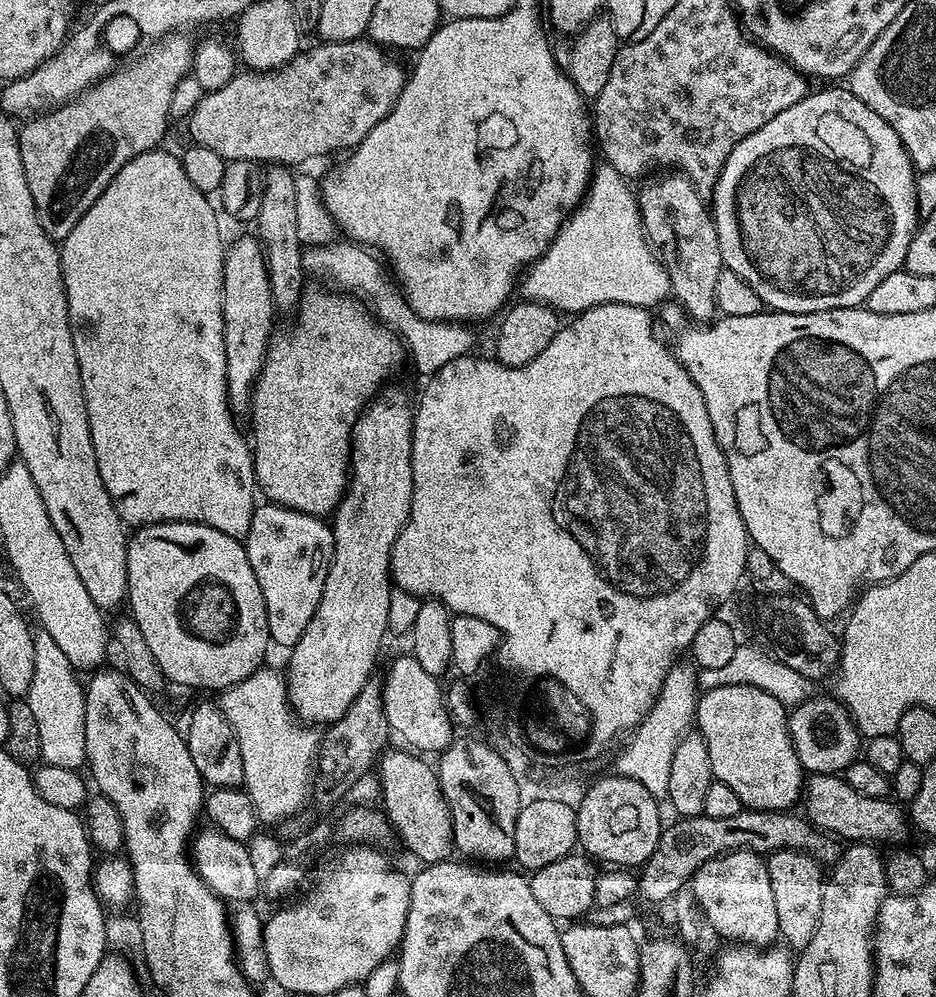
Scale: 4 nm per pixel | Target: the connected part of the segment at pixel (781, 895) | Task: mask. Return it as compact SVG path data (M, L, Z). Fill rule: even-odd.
M778 849L767 853L766 863L770 874L770 890L774 890L774 906L778 909L779 939L789 949L802 950L810 938L814 938L814 930L818 926L825 873L820 873L821 865L815 859L794 849Z

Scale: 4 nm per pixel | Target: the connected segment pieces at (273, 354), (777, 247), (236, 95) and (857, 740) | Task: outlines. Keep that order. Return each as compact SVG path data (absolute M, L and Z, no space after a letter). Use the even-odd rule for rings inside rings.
M311 290L305 291L301 295L298 311L295 313L296 321L293 322L292 329L289 332L277 331L268 345L268 355L264 358L260 377L257 378L256 385L252 388L252 407L250 409L250 417L252 416L250 447L259 495L265 501L321 518L336 511L336 507L340 505L340 499L344 497L344 492L348 489L352 459L352 428L355 427L357 418L360 417L360 413L364 411L369 401L381 391L381 389L379 390L380 384L386 383L403 366L404 360L406 364L406 349L400 337L390 331L388 325L381 324L376 319L363 299L352 294L342 295L346 296L339 296L336 292L311 292Z
M824 86L821 87L824 88L821 92L816 92L816 90L809 91L808 95L801 98L797 104L790 106L790 110L782 110L782 114L770 118L770 122L766 122L766 126L754 130L754 134L750 134L736 143L734 150L730 150L730 154L718 174L718 182L712 187L710 193L710 211L712 213L712 221L716 223L718 250L722 254L724 267L734 270L734 274L738 274L738 278L742 278L742 282L746 282L750 286L750 290L754 290L754 294L758 294L761 305L767 306L773 312L821 312L822 310L830 310L831 308L855 308L863 305L868 299L870 290L874 290L874 286L878 286L878 282L882 282L882 278L886 278L890 274L903 269L906 250L910 250L912 236L916 233L918 227L918 217L916 215L916 178L918 173L912 167L910 158L906 154L906 150L902 146L898 134L894 134L891 126L882 118L878 118L878 114L874 114L874 110L870 110L870 106L866 106L866 102L862 102L847 87L836 87L840 86Z
M361 38L340 43L317 43L317 48L301 50L288 64L277 68L275 72L237 71L236 77L222 90L214 90L205 94L202 102L191 116L187 117L189 141L192 144L206 146L206 150L214 150L214 154L222 154L229 160L265 160L268 166L293 166L303 160L312 160L315 156L324 156L328 152L336 152L339 148L355 149L357 144L390 114L394 102L402 94L406 79L406 68L396 60L391 60L389 53L371 39ZM324 72L338 72L338 78L354 78L354 84L362 84L362 96L356 96L358 108L356 118L358 126L348 126L342 136L334 136L324 142L296 142L294 136L280 136L284 118L290 112L292 96L296 92L296 84L302 84L304 78L324 78Z
M820 696L803 700L791 709L788 717L788 733L798 756L798 762L805 773L831 776L843 773L853 760L857 759L862 748L862 737L856 731L851 716L835 699Z

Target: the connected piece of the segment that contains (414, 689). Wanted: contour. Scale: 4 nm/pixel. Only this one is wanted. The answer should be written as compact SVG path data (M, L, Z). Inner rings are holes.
M411 654L400 656L388 668L388 677L382 680L384 713L389 729L405 740L409 749L420 754L439 754L453 743L454 723L445 703L445 693L440 692L441 681L422 670Z

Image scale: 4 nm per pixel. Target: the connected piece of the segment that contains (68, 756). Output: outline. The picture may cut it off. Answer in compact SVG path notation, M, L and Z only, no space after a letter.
M43 630L33 635L34 678L26 697L30 711L42 734L40 760L46 764L80 770L86 764L86 722L84 721L84 684L70 658L62 654L58 642Z

